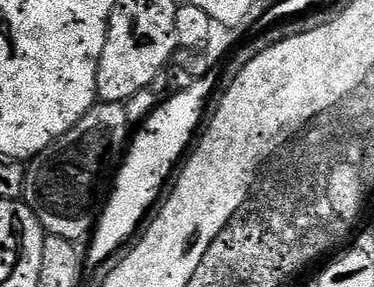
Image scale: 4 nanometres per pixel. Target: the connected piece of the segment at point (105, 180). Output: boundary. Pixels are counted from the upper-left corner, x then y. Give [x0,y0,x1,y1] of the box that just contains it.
[22,101,130,241]

